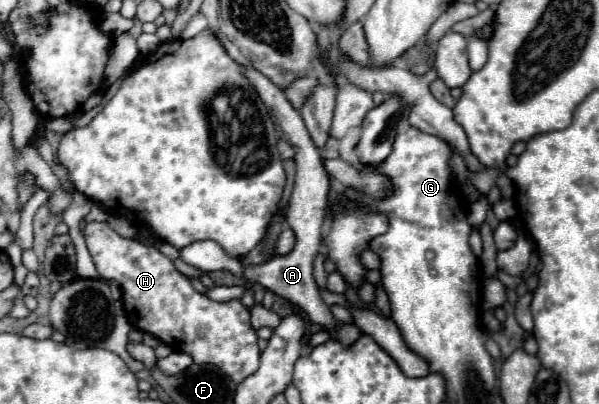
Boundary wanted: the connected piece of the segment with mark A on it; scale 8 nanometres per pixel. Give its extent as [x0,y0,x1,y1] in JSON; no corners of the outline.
[243,67,361,347]

